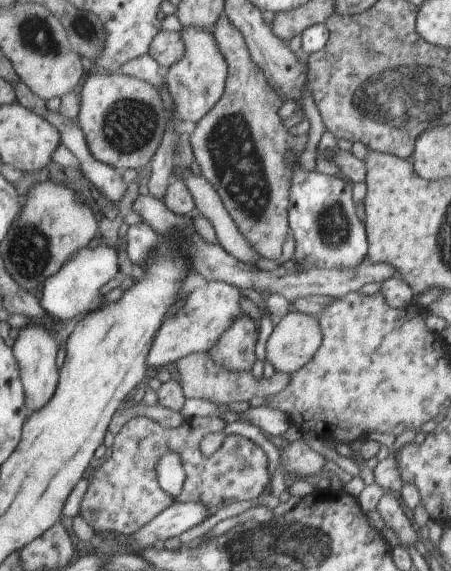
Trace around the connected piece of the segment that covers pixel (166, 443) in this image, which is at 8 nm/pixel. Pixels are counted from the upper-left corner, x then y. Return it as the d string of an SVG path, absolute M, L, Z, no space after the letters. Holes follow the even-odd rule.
M144 416L128 421L118 435L111 437L110 459L96 464L91 472L80 515L95 529L96 534L130 535L155 520L178 500L205 504L207 511L213 515L233 503L246 503L264 497L264 493L268 493L268 485L275 485L280 475L275 472L272 478L272 469L268 469L268 453L264 453L256 441L243 438L240 433L232 433L216 453L210 457L201 454L202 438L223 429L232 429L232 425L215 416L192 418L180 427L165 427ZM170 451L179 453L187 474L178 498L172 498L159 487L155 471L160 457Z

